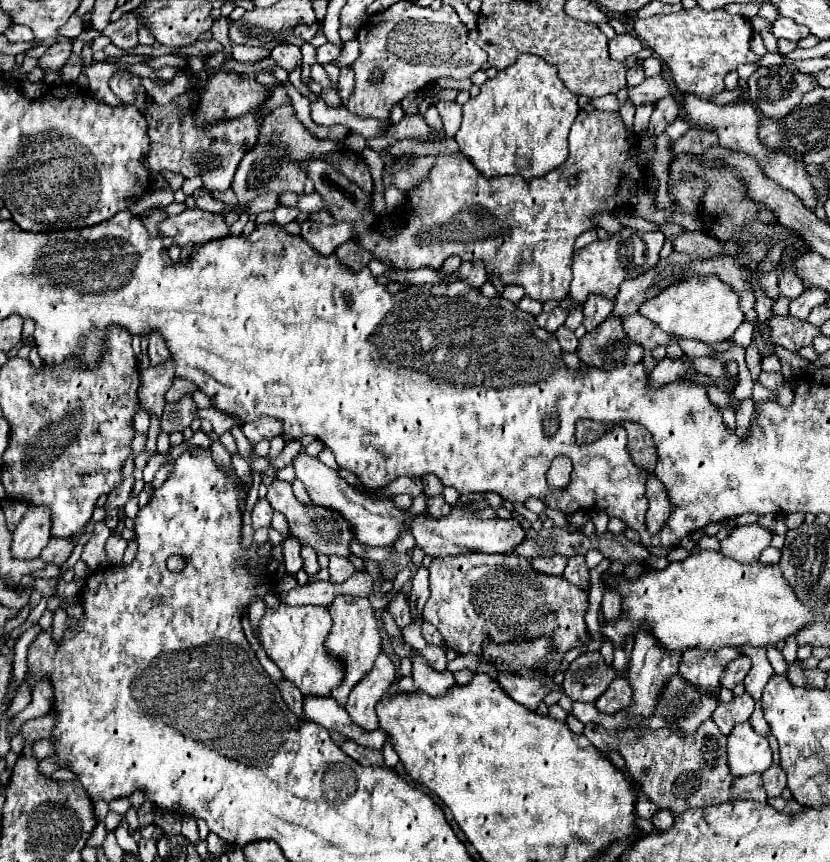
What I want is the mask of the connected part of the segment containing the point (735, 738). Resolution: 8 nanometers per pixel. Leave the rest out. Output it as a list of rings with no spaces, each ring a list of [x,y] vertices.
[[[748,722],[738,724],[728,736],[728,766],[734,776],[762,774],[772,766],[772,750],[766,738],[754,732]]]

